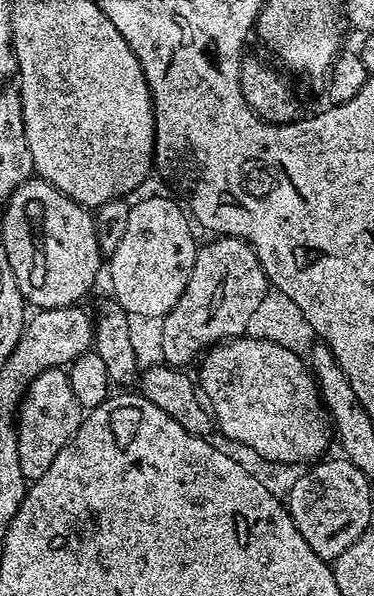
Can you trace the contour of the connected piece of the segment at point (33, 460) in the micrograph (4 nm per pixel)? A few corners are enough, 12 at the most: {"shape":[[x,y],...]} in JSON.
{"shape":[[64,368],[29,384],[19,471],[37,481],[75,436],[81,404]]}

